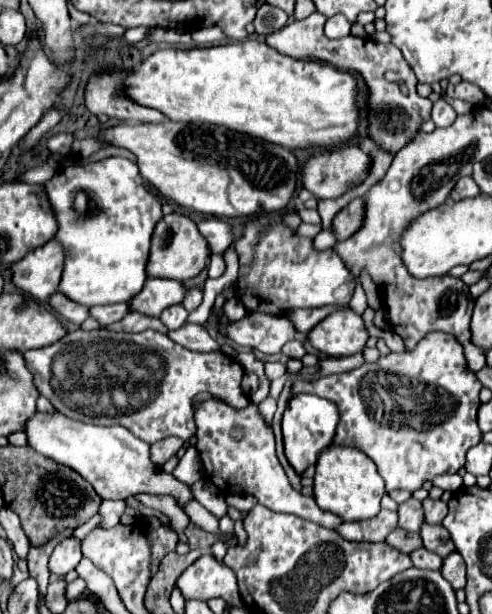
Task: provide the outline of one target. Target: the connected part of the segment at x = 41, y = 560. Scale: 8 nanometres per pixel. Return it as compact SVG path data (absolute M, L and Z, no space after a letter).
M56 532L46 546L42 546L42 548L34 548L34 546L32 546L30 552L28 552L28 570L30 570L30 576L38 582L38 588L40 588L40 594L42 594L42 596L46 596L46 586L48 586L48 578L50 578L48 558L50 558L54 546L56 546L62 538L62 533Z

